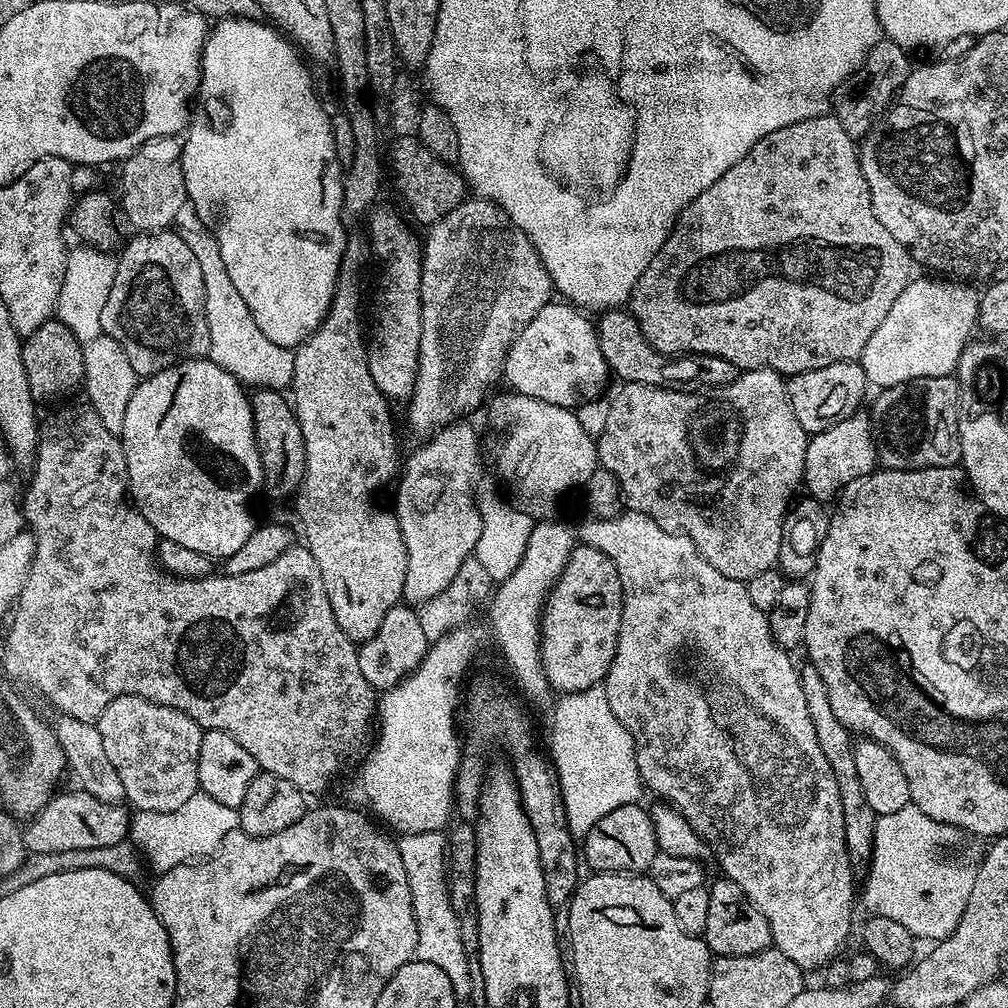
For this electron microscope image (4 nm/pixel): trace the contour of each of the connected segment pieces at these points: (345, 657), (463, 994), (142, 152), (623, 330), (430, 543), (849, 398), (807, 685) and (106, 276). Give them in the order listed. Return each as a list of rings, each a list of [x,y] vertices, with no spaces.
[[[84,402],[72,404],[69,408],[60,408],[45,420],[43,417],[38,428],[36,459],[30,475],[32,481],[29,482],[28,489],[23,489],[22,499],[24,519],[32,537],[36,539],[36,553],[30,566],[30,574],[10,616],[12,625],[9,626],[8,637],[4,640],[3,675],[17,685],[29,684],[30,687],[37,688],[57,708],[57,713],[78,720],[95,722],[102,710],[110,702],[114,702],[114,698],[123,696],[146,698],[155,704],[182,710],[182,714],[194,718],[200,728],[222,730],[230,734],[230,738],[234,738],[238,746],[243,746],[254,757],[257,769],[278,774],[278,778],[286,778],[286,782],[290,782],[302,793],[322,791],[339,774],[340,767],[344,764],[344,755],[351,748],[358,747],[363,742],[368,727],[369,732],[373,727],[374,717],[378,712],[378,692],[370,686],[370,682],[366,682],[366,677],[358,667],[357,645],[346,638],[346,634],[342,634],[342,626],[338,626],[338,618],[334,618],[334,610],[330,610],[330,598],[326,598],[326,586],[322,586],[322,570],[318,570],[318,562],[314,562],[314,554],[310,554],[307,546],[288,548],[284,554],[274,558],[274,562],[269,562],[262,566],[262,570],[254,570],[250,574],[209,574],[199,576],[196,580],[171,576],[156,560],[156,531],[130,503],[128,467],[120,437],[117,433],[106,430],[106,426],[102,426],[102,418],[98,418],[98,414],[94,414],[94,410]]]
[[[440,830],[420,831],[418,834],[401,833],[396,845],[402,856],[402,866],[406,869],[415,925],[418,926],[415,959],[438,966],[454,987],[456,998],[466,1000],[470,994],[469,963],[466,962],[465,947],[462,946],[457,914],[449,898],[445,835]]]
[[[179,137],[152,138],[123,161],[122,198],[120,206],[129,222],[138,232],[156,232],[169,229],[176,221],[178,211],[187,203],[185,180],[182,174],[183,141]]]
[[[604,310],[599,313],[600,320],[595,321],[596,333],[598,334],[598,346],[602,346],[602,358],[606,358],[608,371],[613,377],[617,376],[617,381],[626,384],[645,384],[655,388],[675,388],[677,390],[705,390],[704,388],[727,389],[730,382],[734,382],[738,375],[738,370],[734,362],[726,362],[726,358],[718,358],[710,354],[693,356],[685,354],[682,356],[666,356],[663,352],[654,350],[650,342],[642,334],[638,322],[633,318],[628,310]]]
[[[468,422],[447,424],[439,432],[433,432],[408,461],[403,461],[396,488],[394,515],[406,544],[406,582],[403,599],[409,605],[419,606],[434,598],[453,581],[462,562],[471,557],[482,534],[482,522],[474,503],[476,484],[482,475],[480,469],[480,440]]]
[[[839,360],[836,364],[822,366],[822,370],[806,370],[802,374],[791,377],[787,381],[787,385],[790,406],[794,410],[794,418],[798,418],[800,425],[810,434],[830,430],[830,426],[857,415],[859,408],[856,407],[863,402],[864,391],[869,391],[870,388],[864,368],[856,360]]]
[[[811,662],[804,664],[798,670],[800,673],[799,685],[802,686],[802,694],[805,695],[806,710],[809,711],[810,722],[814,725],[814,734],[817,735],[818,746],[821,747],[826,762],[830,763],[834,780],[838,785],[838,794],[842,801],[844,841],[846,842],[848,860],[851,861],[853,867],[860,868],[861,866],[862,868],[870,861],[877,815],[871,810],[865,795],[862,794],[858,770],[855,769],[852,734],[835,717],[827,697],[826,686],[823,685],[822,676],[818,673],[817,668]]]
[[[76,246],[68,253],[66,278],[62,282],[64,296],[58,294],[55,317],[70,330],[80,343],[88,343],[102,334],[102,309],[110,298],[110,286],[114,286],[117,257],[99,252],[97,248]]]

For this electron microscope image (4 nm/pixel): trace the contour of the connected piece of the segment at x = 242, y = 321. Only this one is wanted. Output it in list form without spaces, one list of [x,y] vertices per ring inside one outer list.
[[[186,230],[182,235],[194,258],[198,258],[198,266],[202,270],[202,282],[206,290],[206,318],[210,329],[208,358],[234,374],[245,386],[253,384],[251,387],[256,390],[287,389],[292,383],[295,351],[291,348],[279,348],[255,325],[254,316],[243,301],[242,294],[234,290],[234,282],[230,282],[230,274],[226,274],[222,250],[212,233],[207,230]]]

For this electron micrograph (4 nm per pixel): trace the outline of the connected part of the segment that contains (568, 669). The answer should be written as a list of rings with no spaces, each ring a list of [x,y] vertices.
[[[589,544],[573,548],[540,617],[540,657],[553,693],[586,690],[603,681],[618,646],[623,605],[622,582],[614,562]]]

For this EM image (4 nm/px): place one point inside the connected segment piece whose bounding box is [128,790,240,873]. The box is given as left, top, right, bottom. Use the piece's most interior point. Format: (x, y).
(194, 831)

